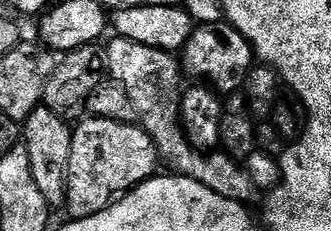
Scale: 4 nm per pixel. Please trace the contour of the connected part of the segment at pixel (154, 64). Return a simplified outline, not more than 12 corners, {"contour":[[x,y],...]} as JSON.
{"contour":[[113,37],[107,75],[135,105],[170,172],[252,204],[238,160],[202,153],[181,129],[183,67]]}

